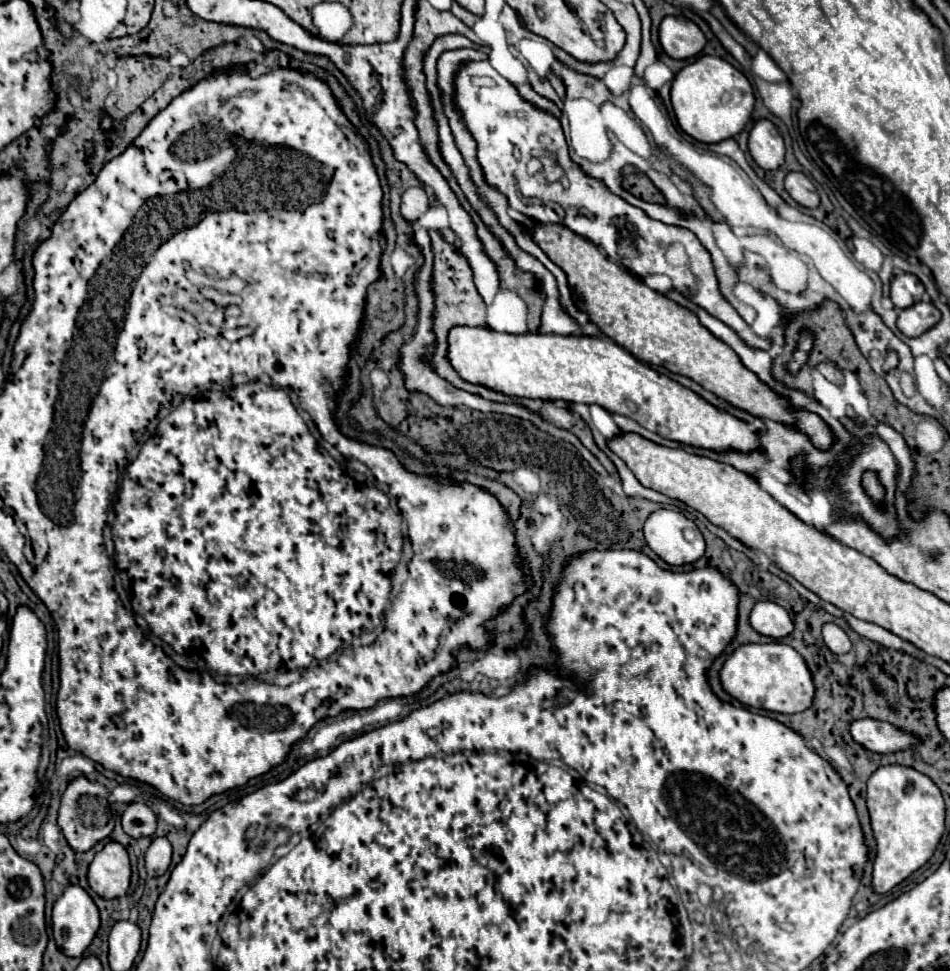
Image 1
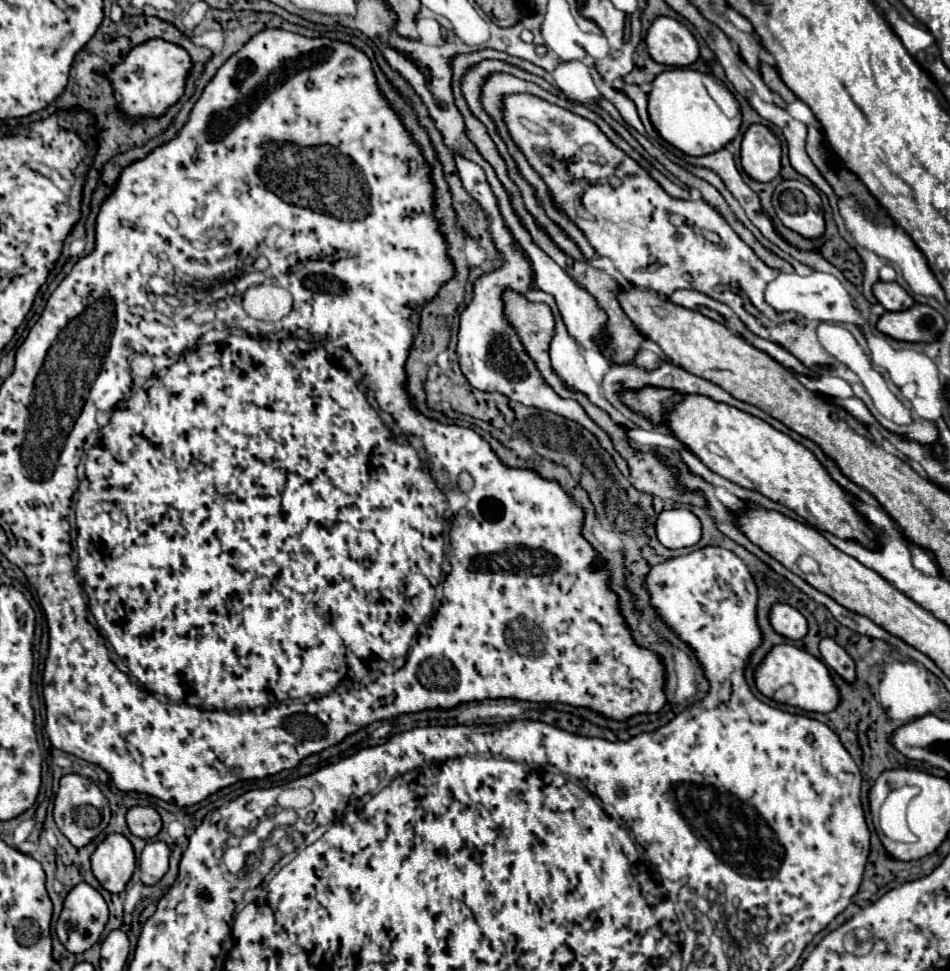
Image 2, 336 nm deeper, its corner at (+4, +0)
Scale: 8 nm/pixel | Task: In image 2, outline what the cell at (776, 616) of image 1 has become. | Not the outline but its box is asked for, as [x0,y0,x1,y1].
[771,604,809,640]

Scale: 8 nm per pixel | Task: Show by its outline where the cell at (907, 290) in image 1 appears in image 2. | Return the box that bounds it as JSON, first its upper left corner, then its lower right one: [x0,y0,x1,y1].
[873,282,915,312]

